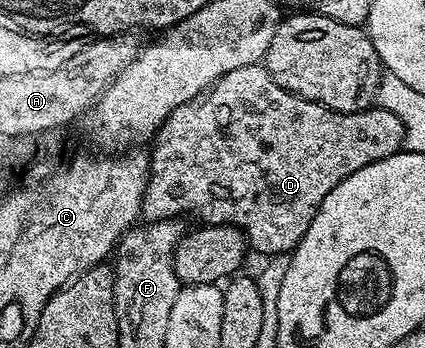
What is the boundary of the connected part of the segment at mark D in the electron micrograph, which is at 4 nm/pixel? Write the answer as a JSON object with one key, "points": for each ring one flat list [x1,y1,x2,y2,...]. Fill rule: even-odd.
{"points":[[253,63,244,65,244,69,232,69,232,73,224,73,224,77,220,77,220,81,213,83,205,95,172,109,170,116,158,128,154,141,157,144,148,151,150,175,146,179,146,188,142,194,141,218,155,223,165,219,181,220,182,215,195,215,198,221,206,225,238,227,246,233,246,242,253,250,255,247,262,257,269,257,293,252,304,237,304,233,308,233,308,225,312,225,312,217,316,217,316,209,320,209,320,201,324,201,324,197,328,197,328,193,332,193,332,189,336,189,336,185,340,185,344,177,352,177,356,169,364,169,364,165,372,165,372,161,384,161,384,157,392,157,396,152,403,150,406,130,400,117,396,117,396,113,388,113,383,107,377,105,368,111,340,113,319,103,302,99,288,89,280,89,280,85,272,81,265,65]]}

